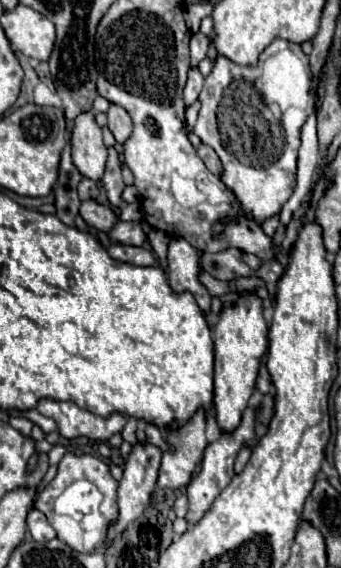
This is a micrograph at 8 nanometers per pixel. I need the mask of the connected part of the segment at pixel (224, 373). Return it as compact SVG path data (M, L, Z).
M245 295L235 305L221 311L219 323L213 327L215 341L215 411L217 425L223 433L231 433L239 427L239 421L249 407L249 397L255 389L255 379L259 373L261 357L267 351L267 323L263 319L261 299L255 295Z

